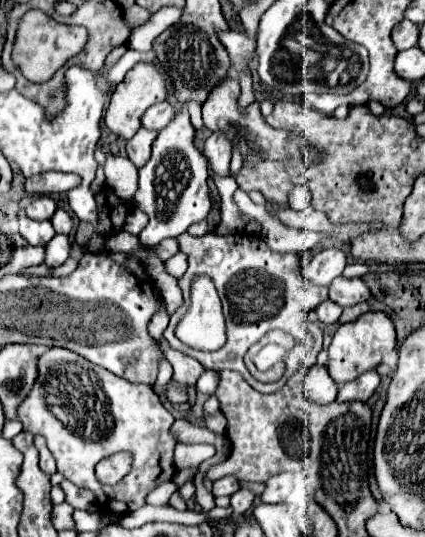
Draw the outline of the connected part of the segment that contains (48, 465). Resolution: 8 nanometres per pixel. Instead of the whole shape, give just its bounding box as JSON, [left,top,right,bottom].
[35,437,57,475]

